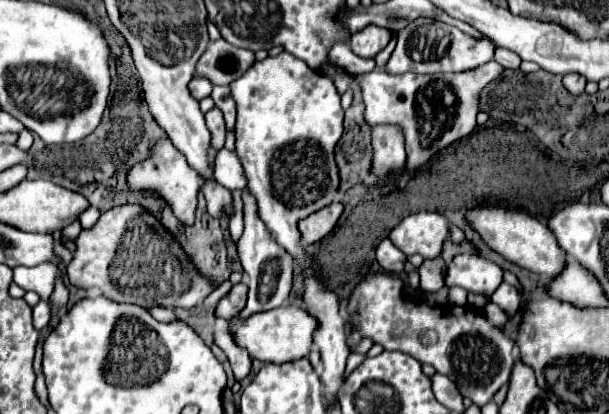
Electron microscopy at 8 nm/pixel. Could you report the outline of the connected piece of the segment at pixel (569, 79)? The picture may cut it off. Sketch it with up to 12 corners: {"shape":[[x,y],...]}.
{"shape":[[576,73],[564,75],[564,87],[572,95],[584,91],[586,79]]}

